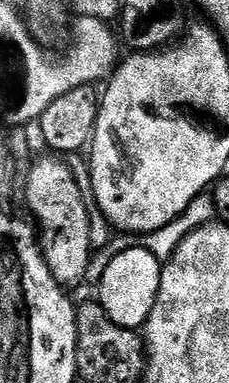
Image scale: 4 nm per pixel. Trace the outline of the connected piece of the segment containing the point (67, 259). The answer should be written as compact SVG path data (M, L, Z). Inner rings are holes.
M39 159L27 175L27 207L35 214L39 250L43 252L49 273L64 289L75 287L87 275L91 267L91 222L89 221L88 200L81 193L66 162L55 159Z

